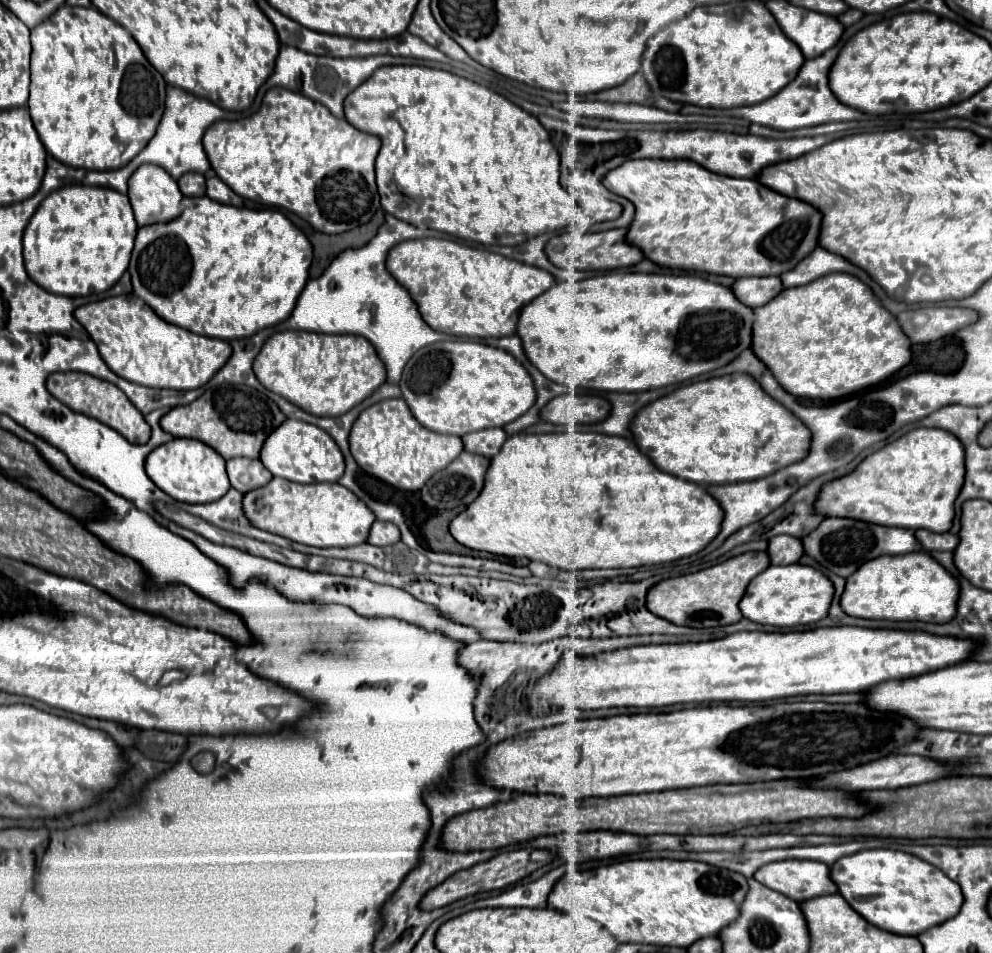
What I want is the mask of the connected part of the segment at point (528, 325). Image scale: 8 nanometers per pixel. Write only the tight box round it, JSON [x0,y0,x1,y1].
[516,270,754,392]

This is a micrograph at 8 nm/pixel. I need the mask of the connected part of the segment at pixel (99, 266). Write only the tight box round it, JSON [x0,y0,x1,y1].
[24,186,138,294]

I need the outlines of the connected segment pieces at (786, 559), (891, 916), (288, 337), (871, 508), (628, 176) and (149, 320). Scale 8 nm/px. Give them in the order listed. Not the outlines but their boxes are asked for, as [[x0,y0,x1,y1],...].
[[768,536,802,564],[830,848,964,936],[252,332,386,416],[814,428,964,532],[602,160,822,278],[74,294,232,388]]

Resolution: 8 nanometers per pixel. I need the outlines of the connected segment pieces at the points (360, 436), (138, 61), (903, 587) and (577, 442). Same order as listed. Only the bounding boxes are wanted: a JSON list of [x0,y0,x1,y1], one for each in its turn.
[[348,398,464,492],[28,4,166,170],[840,552,958,624],[450,432,724,570]]

